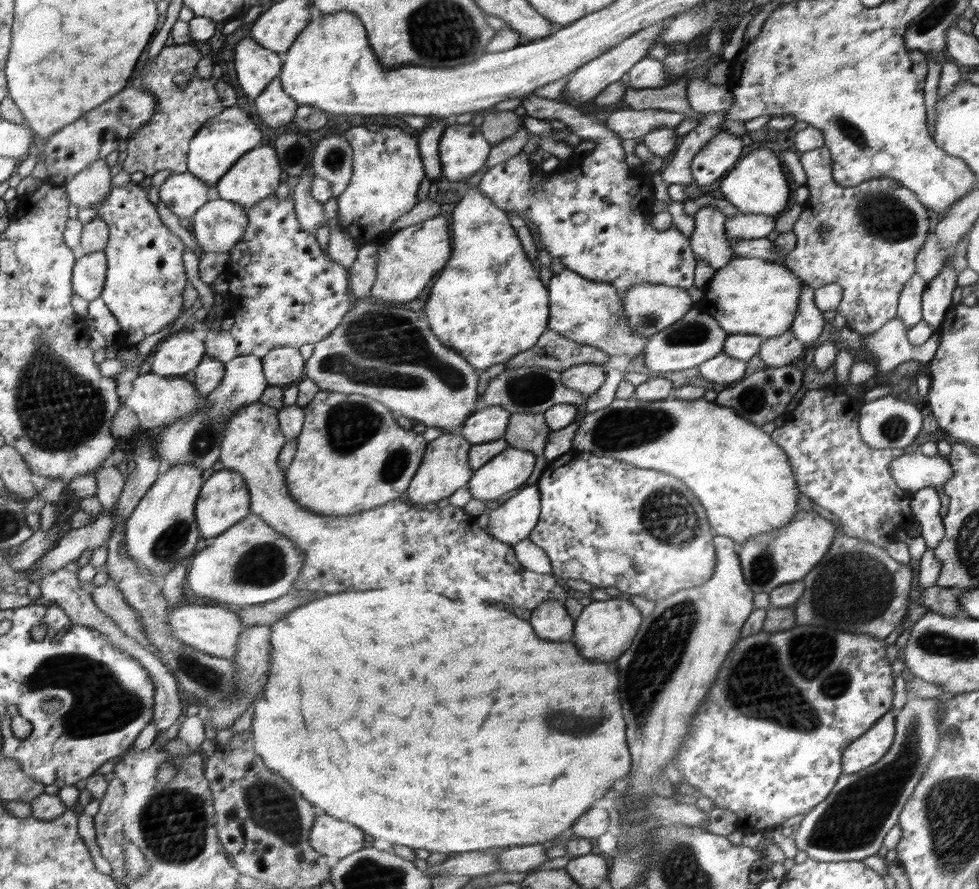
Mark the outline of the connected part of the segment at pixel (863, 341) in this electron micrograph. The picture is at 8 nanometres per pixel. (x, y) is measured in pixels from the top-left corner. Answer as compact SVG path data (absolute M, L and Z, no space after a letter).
M898 316L888 320L884 326L881 326L876 332L873 332L867 337L863 337L859 332L850 330L850 328L846 326L838 330L836 335L839 337L838 343L842 344L842 346L851 346L851 348L856 351L858 350L858 352L864 352L864 354L870 356L870 358L876 358L876 360L878 360L877 370L878 373L881 374L890 372L890 370L894 371L894 368L896 368L898 364L902 364L902 362L908 360L918 360L918 362L929 363L934 358L935 352L940 344L940 337L937 333L932 335L920 346L910 344L910 341L907 339L907 330L904 329L903 322Z

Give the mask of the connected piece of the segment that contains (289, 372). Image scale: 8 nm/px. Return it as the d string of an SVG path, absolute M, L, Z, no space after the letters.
M277 346L263 358L263 370L272 386L284 386L302 376L304 358L294 346Z

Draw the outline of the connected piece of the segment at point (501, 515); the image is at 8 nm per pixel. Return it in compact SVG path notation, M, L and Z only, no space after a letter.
M534 481L512 498L508 498L502 506L488 512L488 530L494 538L515 545L527 540L539 525L542 514L542 495Z

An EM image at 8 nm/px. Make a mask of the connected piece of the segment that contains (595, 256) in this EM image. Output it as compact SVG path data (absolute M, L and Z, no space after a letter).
M528 95L524 101L522 101L522 106L526 109L526 115L532 116L532 118L539 118L540 120L549 121L552 118L554 120L558 119L560 122L569 128L580 140L594 142L594 150L589 152L588 155L584 157L571 157L568 161L568 165L564 167L558 167L558 169L552 171L551 173L546 173L544 177L540 178L536 188L532 187L532 178L535 174L542 174L544 171L540 167L534 167L530 164L529 155L526 153L519 153L516 156L510 158L506 162L497 164L490 169L485 170L485 175L479 183L478 189L480 189L487 197L490 197L496 205L500 206L501 209L510 212L516 212L524 219L530 218L536 226L538 226L538 234L540 234L540 244L548 251L551 258L558 258L564 266L568 267L570 270L576 271L576 274L583 276L584 278L596 280L596 282L604 282L608 285L615 287L616 289L626 290L636 286L636 284L642 284L642 282L648 282L648 284L662 284L662 286L672 286L672 288L678 289L689 289L694 287L694 277L695 268L697 265L697 257L694 251L691 249L690 239L688 234L682 232L676 228L676 226L671 226L668 231L658 232L654 226L652 226L653 215L656 214L656 206L653 205L654 197L656 194L656 182L652 181L653 174L650 172L638 172L635 171L632 166L628 166L628 150L624 150L624 140L625 138L620 138L616 133L613 133L605 125L605 123L599 123L595 121L590 115L580 112L578 106L574 104L564 103L558 100L545 99L536 95Z

